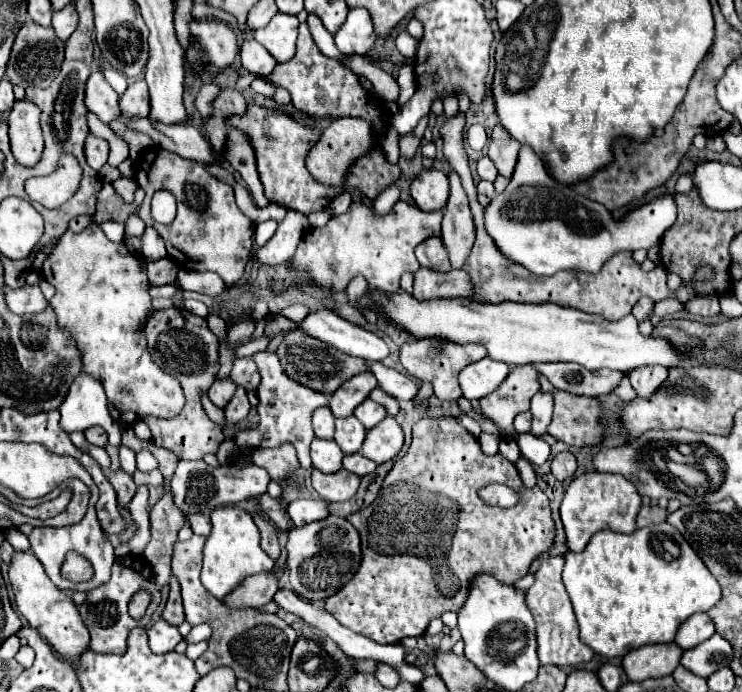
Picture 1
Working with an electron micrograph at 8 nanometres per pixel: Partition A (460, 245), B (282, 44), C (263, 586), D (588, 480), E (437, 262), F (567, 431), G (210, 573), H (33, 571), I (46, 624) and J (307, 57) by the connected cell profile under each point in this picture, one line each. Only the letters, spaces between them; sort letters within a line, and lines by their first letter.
A
B
C
D
E
F
G
H I
J

